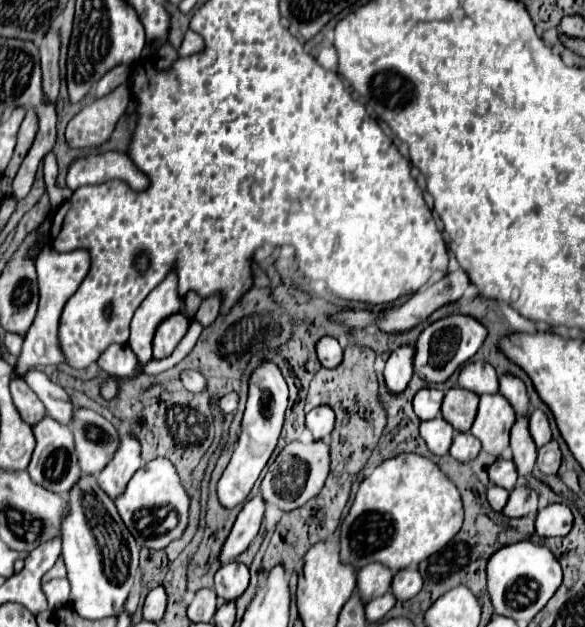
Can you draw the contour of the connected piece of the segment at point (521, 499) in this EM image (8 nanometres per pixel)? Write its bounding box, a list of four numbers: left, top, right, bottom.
[501,484,537,518]

